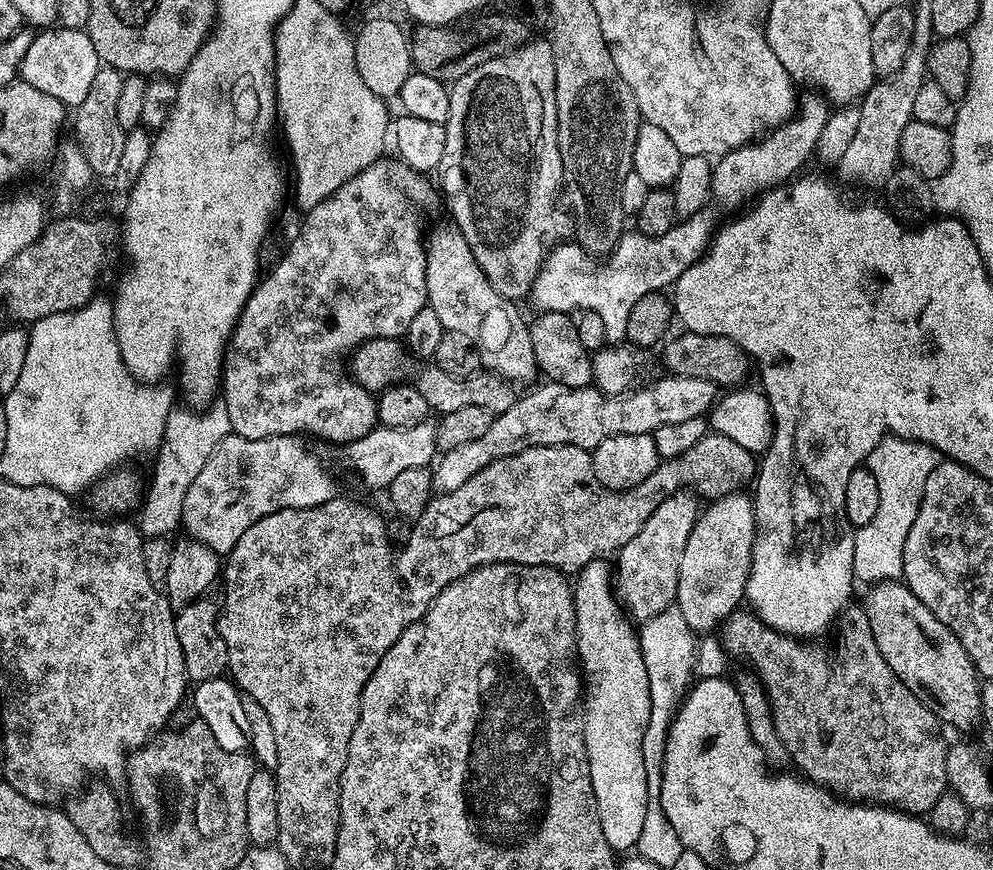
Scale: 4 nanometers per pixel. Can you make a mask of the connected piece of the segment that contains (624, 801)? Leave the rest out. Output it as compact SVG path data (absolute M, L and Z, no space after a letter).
M591 560L574 580L576 654L582 673L590 782L598 802L602 834L606 834L613 853L628 854L635 849L638 834L642 834L650 799L650 768L642 758L642 734L646 734L646 722L650 722L650 678L646 678L637 629L614 591L614 572L606 561Z

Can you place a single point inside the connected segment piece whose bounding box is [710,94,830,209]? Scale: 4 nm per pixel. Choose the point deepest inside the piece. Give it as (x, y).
(774, 158)

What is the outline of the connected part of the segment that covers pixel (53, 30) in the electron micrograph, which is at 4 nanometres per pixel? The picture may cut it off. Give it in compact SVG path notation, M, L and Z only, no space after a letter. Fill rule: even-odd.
M49 26L37 31L30 42L30 50L26 50L26 58L22 58L19 79L24 80L37 90L43 90L45 94L51 94L58 98L69 109L75 110L82 102L86 102L86 94L90 90L90 85L94 82L94 74L102 67L98 58L98 50L94 50L94 42L90 42L87 31L82 28L62 28L59 26Z

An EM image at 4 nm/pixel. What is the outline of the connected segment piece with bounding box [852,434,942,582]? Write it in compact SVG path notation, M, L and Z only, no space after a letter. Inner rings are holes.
M885 435L868 454L866 469L876 483L876 509L864 525L855 529L853 577L857 581L898 580L904 575L904 547L906 534L918 518L918 506L922 502L922 490L926 490L926 478L942 457L936 449L921 440L905 440L902 436Z

